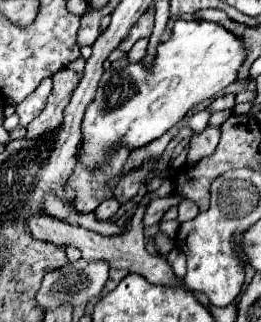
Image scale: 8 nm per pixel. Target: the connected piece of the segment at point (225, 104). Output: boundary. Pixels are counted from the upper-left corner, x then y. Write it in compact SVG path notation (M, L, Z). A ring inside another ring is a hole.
M225 94L217 100L213 100L213 104L209 106L211 110L233 110L235 106L235 94Z

